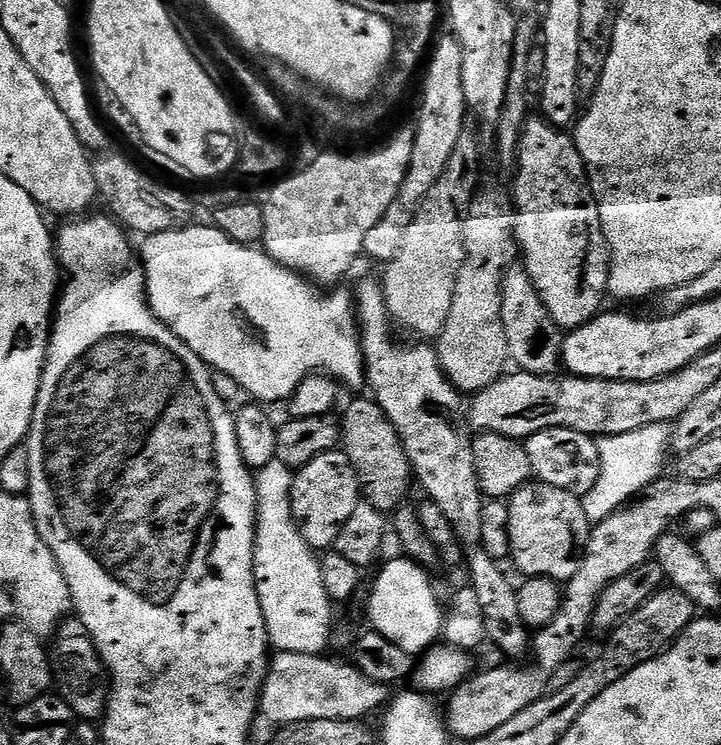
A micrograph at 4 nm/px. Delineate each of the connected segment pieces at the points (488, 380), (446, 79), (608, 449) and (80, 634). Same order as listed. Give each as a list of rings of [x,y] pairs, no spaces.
[[[500,188],[484,191],[477,191],[473,196],[472,205],[464,217],[464,261],[454,286],[450,318],[438,337],[438,351],[444,371],[464,394],[483,391],[505,375],[510,364],[502,316],[502,294],[504,276],[518,260],[514,200]]]
[[[445,34],[440,41],[437,39],[431,49],[431,56],[432,61],[428,64],[428,73],[424,76],[424,93],[420,96],[420,121],[417,122],[416,128],[414,127],[412,137],[412,157],[408,167],[408,177],[400,188],[398,198],[392,203],[390,210],[386,210],[382,222],[378,222],[378,226],[374,226],[374,230],[370,230],[370,234],[366,234],[363,255],[369,256],[372,260],[387,262],[394,258],[394,254],[398,254],[398,249],[402,247],[402,238],[406,234],[406,226],[412,221],[414,209],[424,199],[424,195],[430,190],[430,186],[434,186],[434,182],[438,182],[438,174],[442,174],[442,170],[446,170],[446,162],[450,162],[450,153],[454,150],[458,138],[466,130],[464,112],[469,111],[469,106],[462,94],[462,50],[456,41],[456,37]]]
[[[655,424],[642,426],[642,430],[630,430],[630,434],[601,436],[596,440],[600,455],[598,482],[594,490],[590,490],[582,498],[586,518],[593,525],[613,516],[619,508],[637,499],[645,488],[665,475],[664,459],[670,456],[673,429],[672,424]]]
[[[65,618],[56,629],[54,643],[56,645],[50,648],[50,659],[55,691],[72,707],[81,721],[99,721],[108,710],[110,676],[90,630],[86,630],[78,618]]]

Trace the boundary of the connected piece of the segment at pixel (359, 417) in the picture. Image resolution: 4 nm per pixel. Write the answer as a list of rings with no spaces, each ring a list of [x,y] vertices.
[[[375,399],[356,400],[342,415],[342,450],[350,458],[350,462],[356,471],[356,477],[360,480],[360,490],[363,499],[367,503],[373,504],[378,511],[385,514],[395,513],[396,509],[405,503],[404,500],[411,490],[412,484],[414,488],[414,473],[412,464],[408,460],[406,450],[402,446],[399,434],[394,430],[394,426],[390,422],[390,418],[386,418],[386,414],[376,403]]]

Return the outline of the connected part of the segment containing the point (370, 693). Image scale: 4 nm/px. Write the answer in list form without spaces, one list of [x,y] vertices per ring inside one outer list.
[[[276,652],[264,676],[259,715],[275,726],[291,726],[299,720],[364,720],[371,712],[379,713],[393,699],[389,685],[372,681],[355,663],[343,664],[326,657]]]

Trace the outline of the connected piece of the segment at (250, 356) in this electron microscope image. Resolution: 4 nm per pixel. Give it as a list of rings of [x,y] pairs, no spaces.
[[[208,226],[208,228],[192,227],[176,228],[173,232],[163,232],[147,237],[143,241],[144,249],[139,249],[138,256],[142,261],[144,270],[144,295],[149,310],[179,340],[186,342],[190,346],[190,350],[194,350],[194,354],[198,354],[198,358],[204,361],[209,369],[222,374],[230,374],[230,378],[235,378],[238,381],[238,386],[242,386],[253,401],[263,402],[265,405],[276,404],[279,400],[281,402],[287,401],[294,394],[296,387],[314,372],[321,371],[329,376],[334,376],[340,381],[341,385],[347,387],[349,384],[350,387],[356,388],[359,384],[363,385],[365,383],[366,369],[364,367],[364,352],[360,348],[358,317],[353,297],[349,293],[347,296],[344,292],[336,292],[340,290],[332,290],[329,291],[332,292],[329,296],[323,296],[320,293],[323,291],[319,287],[313,286],[305,277],[293,272],[292,269],[284,268],[273,256],[269,256],[267,252],[259,247],[234,242],[230,238],[226,238],[226,234],[222,234],[215,226]]]

